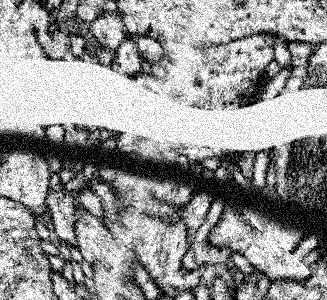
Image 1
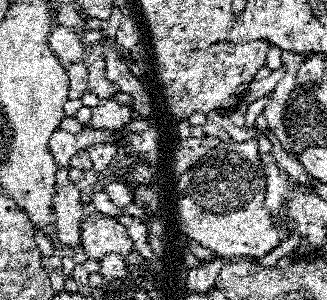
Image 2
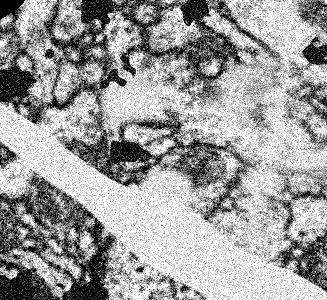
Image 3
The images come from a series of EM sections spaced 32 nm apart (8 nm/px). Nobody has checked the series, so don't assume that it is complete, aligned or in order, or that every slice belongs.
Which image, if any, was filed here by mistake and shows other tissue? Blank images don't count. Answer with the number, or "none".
none

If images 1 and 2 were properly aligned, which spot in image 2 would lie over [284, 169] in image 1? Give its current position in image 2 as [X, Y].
[276, 114]

